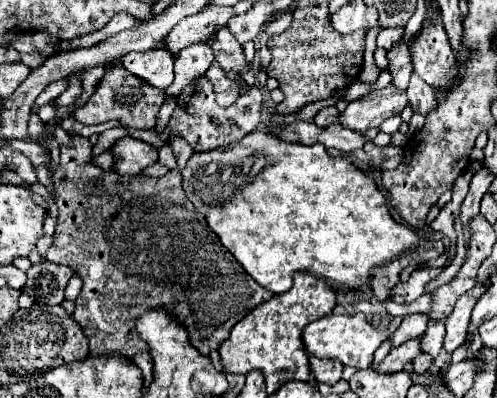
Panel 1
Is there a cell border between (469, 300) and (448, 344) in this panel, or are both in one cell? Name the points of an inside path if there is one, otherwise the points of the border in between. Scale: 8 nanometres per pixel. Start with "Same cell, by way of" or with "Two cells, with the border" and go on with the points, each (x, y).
Same cell, by way of (461, 323)

